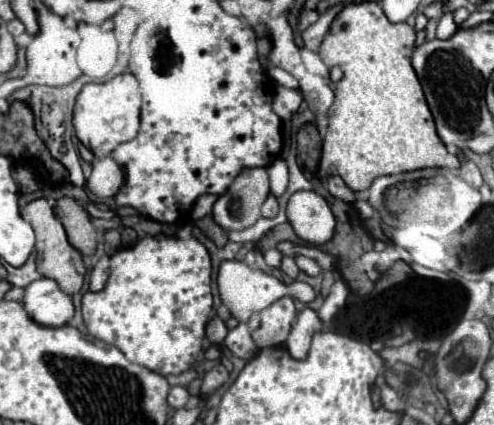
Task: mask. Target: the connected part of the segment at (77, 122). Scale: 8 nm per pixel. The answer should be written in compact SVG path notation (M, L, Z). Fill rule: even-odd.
M131 41L127 47L127 53L119 56L119 60L125 61L125 68L119 67L116 76L105 83L87 83L77 99L75 99L75 107L73 107L73 127L75 127L75 135L77 139L93 151L93 155L97 159L107 157L117 145L131 141L137 131L139 131L139 107L141 107L141 95L139 95L139 85L137 79L131 75L129 71L129 59L131 59Z

